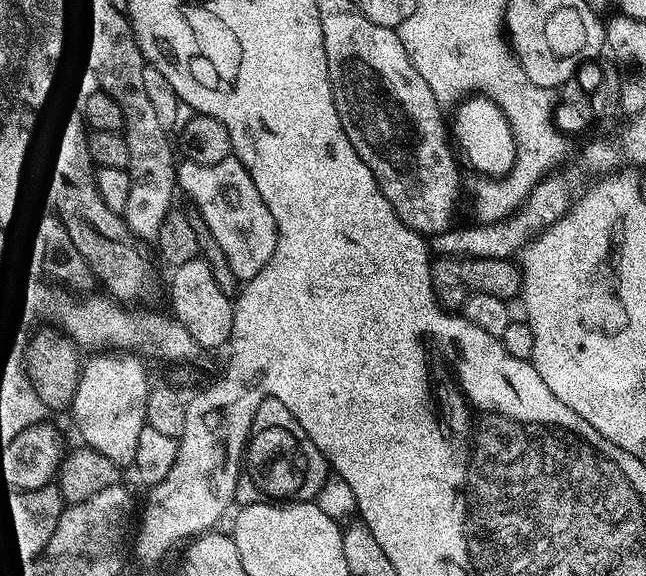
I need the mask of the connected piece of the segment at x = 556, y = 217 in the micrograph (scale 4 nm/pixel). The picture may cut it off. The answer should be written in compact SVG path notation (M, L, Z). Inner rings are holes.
M560 170L539 180L532 187L528 199L512 213L487 222L475 222L469 228L453 226L447 232L437 232L431 237L430 244L440 256L473 256L474 258L502 258L510 260L519 257L524 247L541 236L547 228L552 228L574 205L572 184Z

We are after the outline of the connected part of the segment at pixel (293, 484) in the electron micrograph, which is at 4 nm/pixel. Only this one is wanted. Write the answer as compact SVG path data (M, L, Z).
M266 399L262 406L258 406L254 428L255 431L251 433L246 444L246 472L252 476L255 487L264 491L268 495L265 497L272 502L315 501L323 484L328 480L330 469L323 454L298 426L296 416L290 414L290 410L282 406L282 402Z

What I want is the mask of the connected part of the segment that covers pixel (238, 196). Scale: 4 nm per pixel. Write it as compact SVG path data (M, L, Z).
M229 158L214 166L195 164L185 159L178 168L178 188L192 199L194 207L200 211L204 224L210 235L216 239L218 247L224 251L224 260L228 268L240 279L247 282L257 276L270 262L276 249L278 234L274 214L262 202L262 194L258 194L258 186L250 178L250 174L240 165L239 160Z

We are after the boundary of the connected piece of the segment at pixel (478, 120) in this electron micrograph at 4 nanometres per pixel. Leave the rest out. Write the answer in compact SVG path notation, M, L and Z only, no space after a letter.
M472 94L461 100L464 101L457 106L456 117L451 117L450 132L463 163L484 178L507 176L516 162L516 135L503 109L484 94Z

